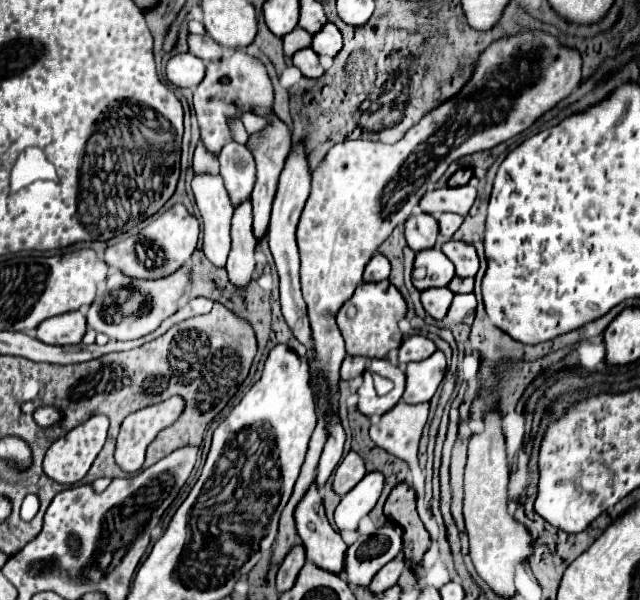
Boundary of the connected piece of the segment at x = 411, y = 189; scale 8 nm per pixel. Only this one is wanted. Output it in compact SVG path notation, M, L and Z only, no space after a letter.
M521 30L513 36L503 36L495 42L491 42L475 60L473 72L465 86L451 96L449 100L441 102L435 106L431 112L427 112L415 126L411 126L401 140L395 144L385 144L385 142L371 142L371 140L347 140L341 144L335 144L327 158L323 160L323 166L315 170L313 174L313 184L311 184L311 194L307 198L307 204L303 208L299 226L297 226L297 246L299 246L299 256L301 256L301 290L303 298L307 302L307 314L311 322L311 338L313 338L313 348L315 348L315 360L319 370L327 376L325 380L329 382L327 394L317 394L317 380L309 380L309 388L313 394L313 404L315 404L315 414L317 414L317 426L309 442L309 450L305 456L305 462L301 466L299 478L295 482L293 494L281 514L279 522L279 534L273 544L271 552L271 564L281 564L287 552L299 542L299 534L295 534L295 506L301 502L303 494L307 494L309 486L315 482L315 468L321 456L321 450L329 438L329 422L327 418L331 414L339 414L339 368L345 358L345 342L343 336L335 324L335 316L343 302L347 302L355 288L361 284L363 270L371 256L377 252L381 242L387 240L387 236L393 232L393 228L399 224L399 220L407 220L411 216L411 210L423 194L429 190L429 184L439 180L447 166L465 156L473 154L479 150L489 150L497 146L499 142L505 142L525 128L529 128L541 114L551 110L559 100L571 94L571 90L579 84L581 80L581 54L577 48L567 48L559 42L557 36L543 32L543 30Z

